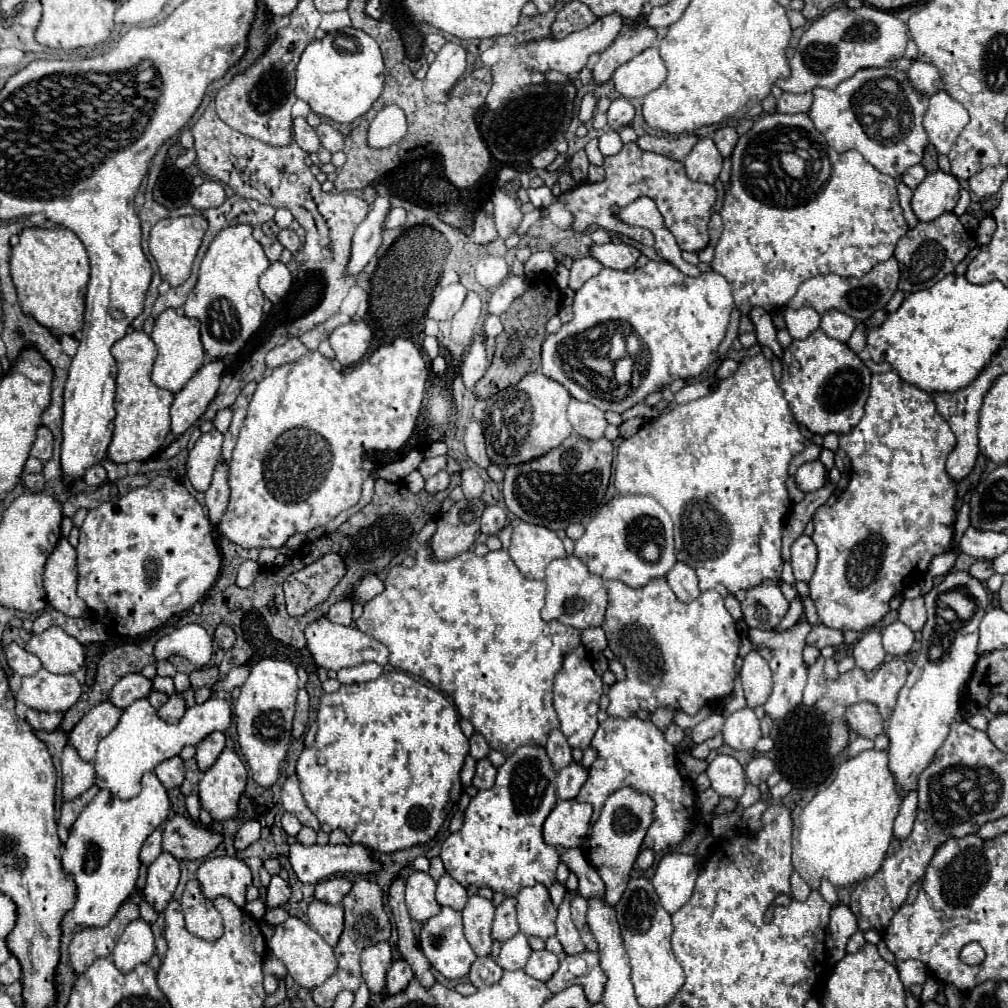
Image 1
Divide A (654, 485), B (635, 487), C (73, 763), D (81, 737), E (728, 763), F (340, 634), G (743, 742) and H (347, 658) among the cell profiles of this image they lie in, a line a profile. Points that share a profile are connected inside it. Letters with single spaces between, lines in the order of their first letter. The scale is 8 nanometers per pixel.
A B
C
D
E
F H
G

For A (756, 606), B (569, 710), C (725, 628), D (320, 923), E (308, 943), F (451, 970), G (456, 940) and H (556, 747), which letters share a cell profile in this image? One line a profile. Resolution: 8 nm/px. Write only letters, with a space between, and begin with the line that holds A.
A
B
C
D
E
F G
H

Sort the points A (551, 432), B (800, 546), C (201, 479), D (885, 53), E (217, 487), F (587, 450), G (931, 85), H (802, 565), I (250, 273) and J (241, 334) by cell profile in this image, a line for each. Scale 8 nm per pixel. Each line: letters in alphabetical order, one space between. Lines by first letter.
A
B H
C
D
E
F
G
I J

